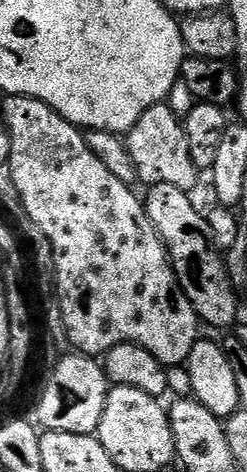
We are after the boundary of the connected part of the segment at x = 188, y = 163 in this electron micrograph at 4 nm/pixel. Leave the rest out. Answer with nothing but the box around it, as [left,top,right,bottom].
[125,104,200,191]

